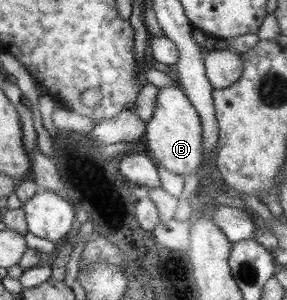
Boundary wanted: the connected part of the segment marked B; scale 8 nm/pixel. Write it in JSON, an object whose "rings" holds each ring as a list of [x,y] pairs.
{"rings":[[[179,86],[159,88],[155,112],[146,122],[147,153],[154,162],[162,164],[169,172],[180,174],[196,173],[203,162],[202,126],[199,113]]]}

